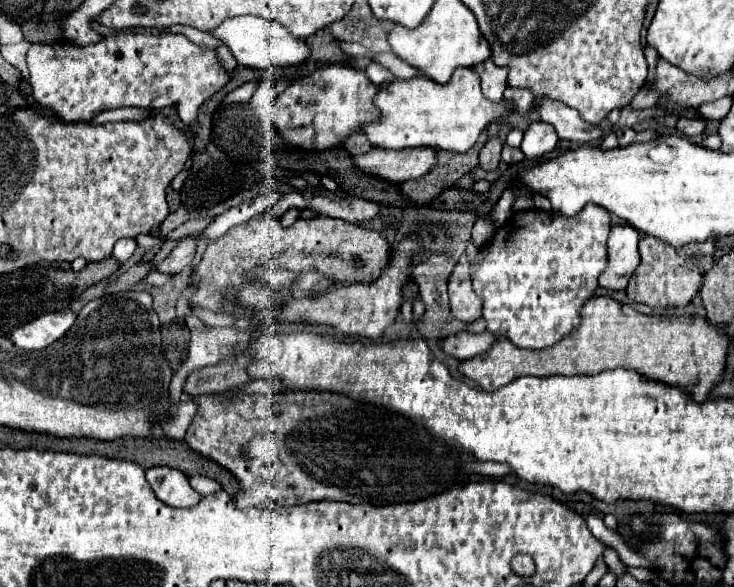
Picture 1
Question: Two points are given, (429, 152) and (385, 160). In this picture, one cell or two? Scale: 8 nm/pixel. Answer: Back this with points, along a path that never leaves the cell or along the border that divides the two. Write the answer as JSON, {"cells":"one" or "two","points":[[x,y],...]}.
{"cells":"one","points":[[407,155]]}

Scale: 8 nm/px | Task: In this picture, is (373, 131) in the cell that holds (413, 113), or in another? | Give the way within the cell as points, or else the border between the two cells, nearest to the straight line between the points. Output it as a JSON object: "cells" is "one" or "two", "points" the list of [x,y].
{"cells":"one","points":[[392,121]]}

